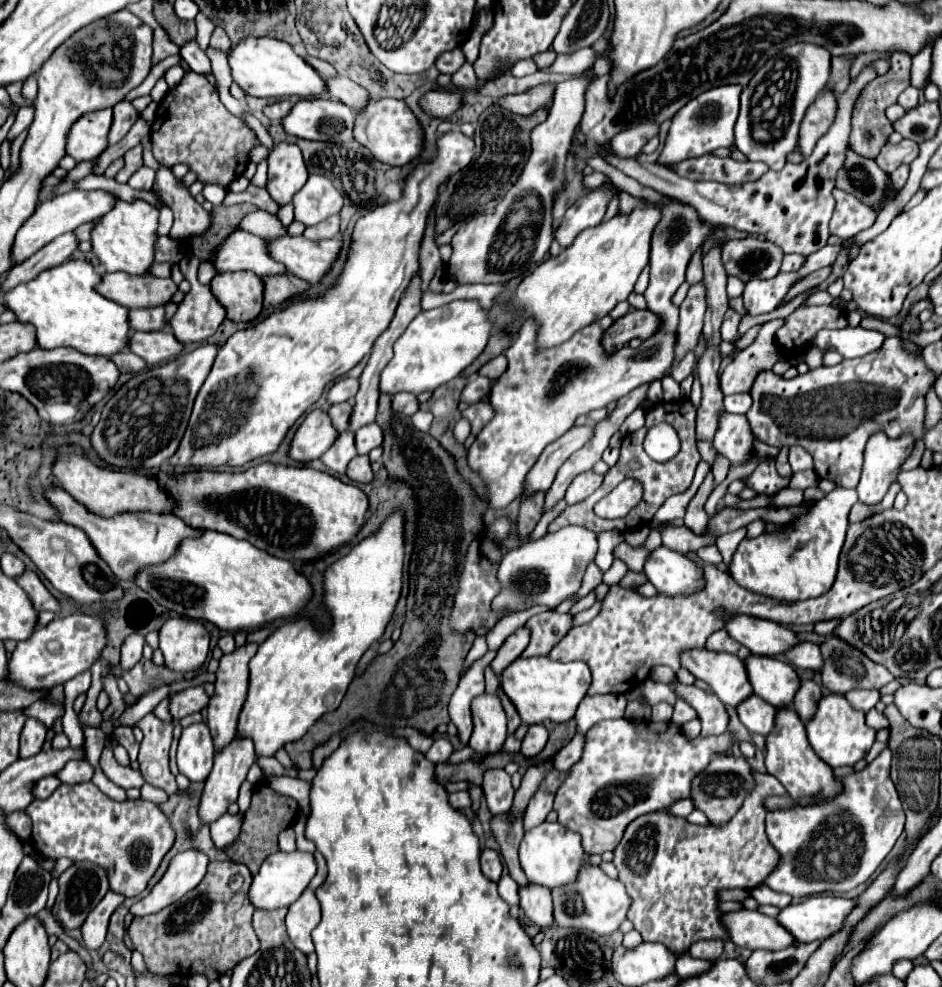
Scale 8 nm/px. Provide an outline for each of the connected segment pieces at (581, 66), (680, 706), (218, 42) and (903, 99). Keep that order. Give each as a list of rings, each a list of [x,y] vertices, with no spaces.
[[[588,47],[588,49],[580,49],[576,53],[570,55],[558,55],[554,65],[548,69],[542,69],[546,73],[568,73],[568,75],[578,75],[584,73],[596,59],[596,53]]]
[[[676,701],[676,707],[674,707],[674,715],[672,715],[672,723],[676,723],[676,725],[684,725],[684,723],[688,723],[688,721],[692,721],[696,717],[696,711],[692,709],[692,707],[688,707],[688,703],[684,703],[684,701]]]
[[[216,27],[216,29],[214,29],[212,39],[210,39],[210,45],[212,45],[212,47],[216,47],[216,49],[222,49],[224,53],[226,53],[226,51],[230,51],[230,47],[232,47],[232,43],[230,43],[228,35],[226,35],[226,33],[224,33],[224,29],[220,29],[220,27]]]
[[[906,89],[900,97],[898,97],[898,103],[904,107],[904,109],[912,109],[918,105],[918,89]]]

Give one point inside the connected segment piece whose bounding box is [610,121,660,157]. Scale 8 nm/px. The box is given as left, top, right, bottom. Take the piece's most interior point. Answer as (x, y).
(629, 143)

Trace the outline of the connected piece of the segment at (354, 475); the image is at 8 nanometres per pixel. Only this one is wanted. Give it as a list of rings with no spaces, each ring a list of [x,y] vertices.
[[[364,455],[354,457],[354,459],[348,463],[346,475],[350,477],[350,481],[356,481],[356,483],[370,483],[370,481],[372,481],[370,459],[368,459],[368,457],[364,457]]]

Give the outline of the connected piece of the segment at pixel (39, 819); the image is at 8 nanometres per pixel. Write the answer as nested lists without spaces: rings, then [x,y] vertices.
[[[62,783],[48,799],[34,799],[26,813],[32,819],[32,843],[42,857],[94,861],[106,869],[110,889],[124,897],[136,897],[146,889],[176,839],[170,819],[158,805],[140,799],[114,801],[94,783]]]

